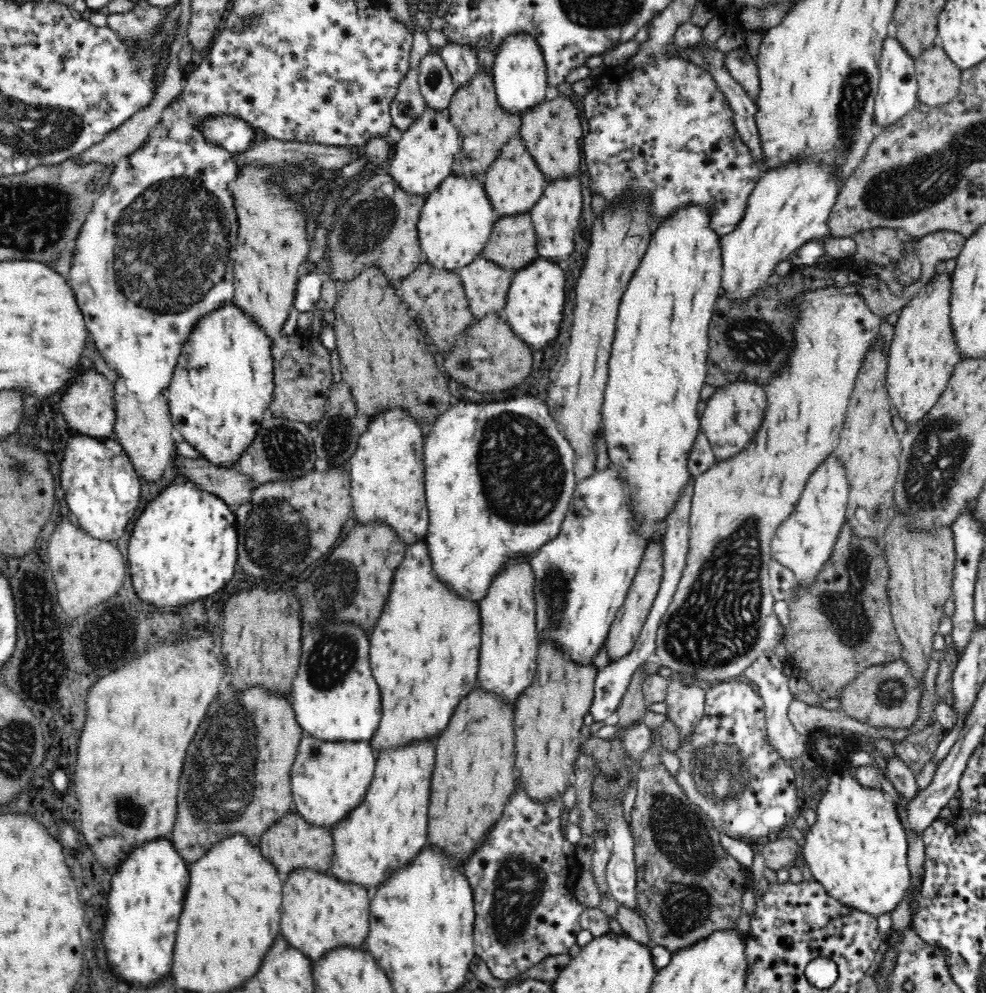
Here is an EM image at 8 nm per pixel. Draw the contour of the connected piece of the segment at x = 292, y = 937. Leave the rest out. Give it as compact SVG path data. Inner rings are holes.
M294 868L283 878L283 895L281 906L280 930L288 942L302 950L312 962L336 946L365 947L364 940L368 936L370 895L365 886L355 882L338 880L329 871L318 872L313 868Z

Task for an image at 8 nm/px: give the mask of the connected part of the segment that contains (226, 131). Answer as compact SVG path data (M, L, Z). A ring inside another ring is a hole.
M218 116L204 122L201 131L208 140L214 141L236 156L246 152L256 140L256 128L234 116Z

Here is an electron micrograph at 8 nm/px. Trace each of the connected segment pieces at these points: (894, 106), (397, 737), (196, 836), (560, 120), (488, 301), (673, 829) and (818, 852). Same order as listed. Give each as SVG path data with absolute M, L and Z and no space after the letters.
M885 37L878 70L879 92L875 96L875 116L878 128L883 129L890 127L906 113L916 108L917 75L915 74L915 60L906 53L896 37Z
M426 540L407 546L402 563L394 572L390 596L382 608L382 616L370 636L372 673L382 694L381 721L369 743L375 751L404 746L422 736L438 736L446 728L454 706L476 688L478 654L481 642L481 614L476 601L466 600L452 592L434 576Z
M250 686L244 692L234 692L228 688L224 698L216 698L218 708L210 708L202 720L182 764L182 778L178 780L178 798L176 798L176 819L172 828L172 844L180 856L192 864L205 854L206 848L241 832L250 842L258 845L262 832L281 820L292 804L291 768L295 761L299 742L305 735L303 728L295 719L290 702L280 694L270 694L268 688Z
M559 93L553 99L542 100L522 114L519 135L526 148L536 161L538 168L544 173L548 182L576 174L582 160L582 118L577 107L564 94Z
M478 254L470 264L460 268L458 273L461 276L469 307L475 318L482 318L488 312L503 314L502 310L506 304L506 296L514 271L506 270L495 262L486 260L483 254Z
M660 727L650 728L650 748L640 755L637 773L637 794L630 813L629 826L635 840L636 901L638 912L648 927L650 938L656 944L674 953L680 948L706 938L710 932L732 928L742 914L741 896L749 887L745 867L722 846L716 827L686 798L686 793L662 763Z
M851 769L829 773L816 808L816 821L801 841L801 854L814 878L842 904L872 916L892 912L911 886L908 837L898 806L880 786L862 786Z

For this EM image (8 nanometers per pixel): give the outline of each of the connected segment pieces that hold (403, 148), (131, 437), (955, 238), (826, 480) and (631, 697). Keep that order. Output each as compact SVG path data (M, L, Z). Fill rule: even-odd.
M426 106L425 112L397 138L393 149L395 158L390 162L392 178L402 191L417 196L429 195L452 173L455 156L462 144L460 133L450 122L449 114Z
M116 374L113 387L114 438L119 440L125 448L140 478L148 482L156 482L160 480L162 472L170 464L170 454L175 448L174 438L172 438L172 429L175 426L171 419L168 399L163 392L158 392L150 401L142 401L131 390L128 390L125 379L118 374Z
M941 230L918 239L917 251L922 263L923 281L930 280L938 260L957 258L965 242L965 236L953 230Z
M828 454L810 474L804 484L798 504L782 524L778 524L771 539L771 556L794 572L798 589L808 586L816 580L825 563L830 559L834 544L838 539L842 525L847 522L846 509L849 501L849 480L845 464L835 455Z
M645 664L639 665L630 678L630 684L628 684L622 702L618 707L617 715L620 726L630 726L632 722L643 720L644 710L649 706L649 703L644 701L644 695L642 695L643 684L649 675Z

